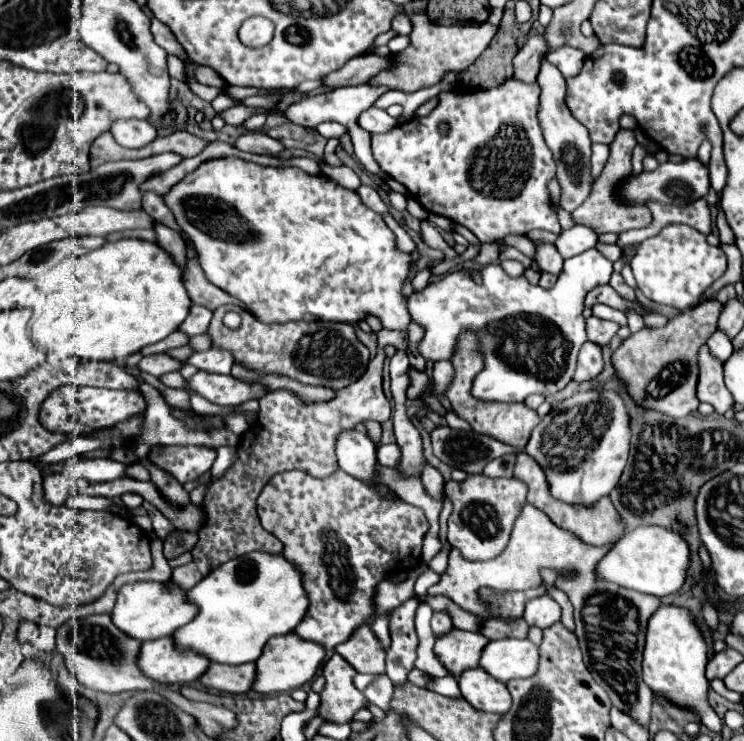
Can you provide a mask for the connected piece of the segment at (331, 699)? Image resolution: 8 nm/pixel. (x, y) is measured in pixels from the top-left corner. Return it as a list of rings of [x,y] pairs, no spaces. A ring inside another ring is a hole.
[[[333,654],[323,666],[323,676],[327,676],[327,684],[317,714],[325,722],[351,722],[353,714],[365,706],[365,696],[353,686],[355,670],[339,654]]]

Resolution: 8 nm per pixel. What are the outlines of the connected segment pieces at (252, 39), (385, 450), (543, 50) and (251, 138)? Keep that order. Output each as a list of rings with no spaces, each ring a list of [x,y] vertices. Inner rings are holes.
[[[253,16],[245,20],[239,28],[239,40],[249,48],[259,48],[269,44],[273,38],[273,24],[261,16]]]
[[[385,444],[385,446],[379,446],[377,456],[381,466],[397,466],[401,462],[401,448],[397,444]]]
[[[541,34],[529,36],[527,42],[519,48],[517,56],[513,58],[513,66],[515,66],[515,78],[523,80],[523,82],[535,82],[539,68],[541,68],[541,60],[547,54],[549,44],[547,40],[543,40]]]
[[[245,132],[235,142],[237,150],[255,152],[255,154],[273,154],[279,156],[283,152],[283,146],[279,140],[263,134],[263,132]]]

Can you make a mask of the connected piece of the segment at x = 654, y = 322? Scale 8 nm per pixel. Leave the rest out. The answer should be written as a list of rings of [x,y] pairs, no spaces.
[[[649,310],[645,316],[643,316],[644,323],[649,327],[661,327],[664,326],[668,319],[658,312]]]

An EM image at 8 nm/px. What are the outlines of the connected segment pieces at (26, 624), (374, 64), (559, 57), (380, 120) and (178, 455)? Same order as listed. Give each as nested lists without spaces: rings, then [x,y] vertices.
[[[29,620],[19,622],[19,632],[17,632],[19,642],[29,642],[29,640],[35,638],[35,634],[37,634],[37,624],[33,624]]]
[[[369,54],[369,56],[353,58],[349,60],[349,64],[345,64],[345,68],[339,68],[331,76],[325,76],[323,84],[329,88],[339,88],[339,86],[353,86],[353,84],[369,82],[371,76],[377,76],[377,72],[383,72],[385,68],[389,68],[389,60],[393,60],[391,56],[393,54],[389,56]]]
[[[561,46],[561,48],[551,50],[549,56],[547,56],[547,60],[549,60],[551,64],[555,64],[565,78],[573,78],[573,76],[577,76],[577,74],[581,72],[585,54],[583,54],[581,50],[577,50],[577,48]]]
[[[373,106],[373,108],[369,108],[361,114],[357,124],[361,124],[363,130],[369,130],[371,134],[377,134],[377,132],[389,132],[393,126],[397,126],[397,120],[391,118],[385,110]]]
[[[165,446],[159,454],[149,454],[149,460],[179,484],[197,480],[209,472],[215,458],[217,450],[207,446]]]

